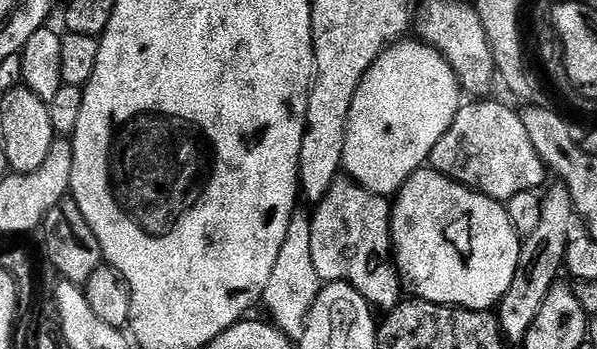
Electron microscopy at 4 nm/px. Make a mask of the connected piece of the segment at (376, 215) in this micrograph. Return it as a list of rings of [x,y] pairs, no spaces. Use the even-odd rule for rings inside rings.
[[[340,176],[314,207],[315,214],[310,215],[313,268],[317,268],[320,283],[349,284],[370,306],[382,312],[394,310],[405,294],[393,261],[391,208],[392,203],[384,195],[369,192]]]

